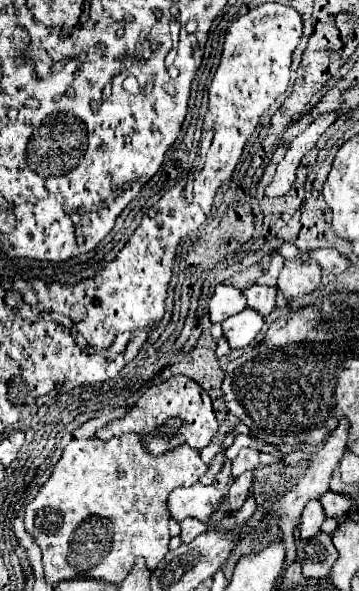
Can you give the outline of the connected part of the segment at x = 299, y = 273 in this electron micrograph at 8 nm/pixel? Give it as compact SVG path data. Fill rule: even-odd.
M285 260L277 286L289 302L301 300L315 288L321 288L321 268L315 262L303 264L297 260Z

